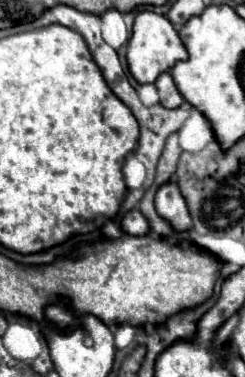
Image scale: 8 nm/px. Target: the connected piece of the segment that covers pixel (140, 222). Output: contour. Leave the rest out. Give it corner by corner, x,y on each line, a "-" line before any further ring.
132,209
122,219
122,231
130,233
130,235
146,235
150,231
150,225
138,209

